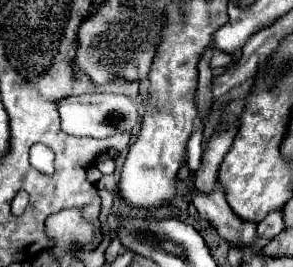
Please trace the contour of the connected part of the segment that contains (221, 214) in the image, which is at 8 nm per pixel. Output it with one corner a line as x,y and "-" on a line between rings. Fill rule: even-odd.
217,189
209,195
197,195
197,191
193,191
193,203
199,211
199,217
205,219
231,247
251,247
255,243
257,225
241,221
227,205
223,191

